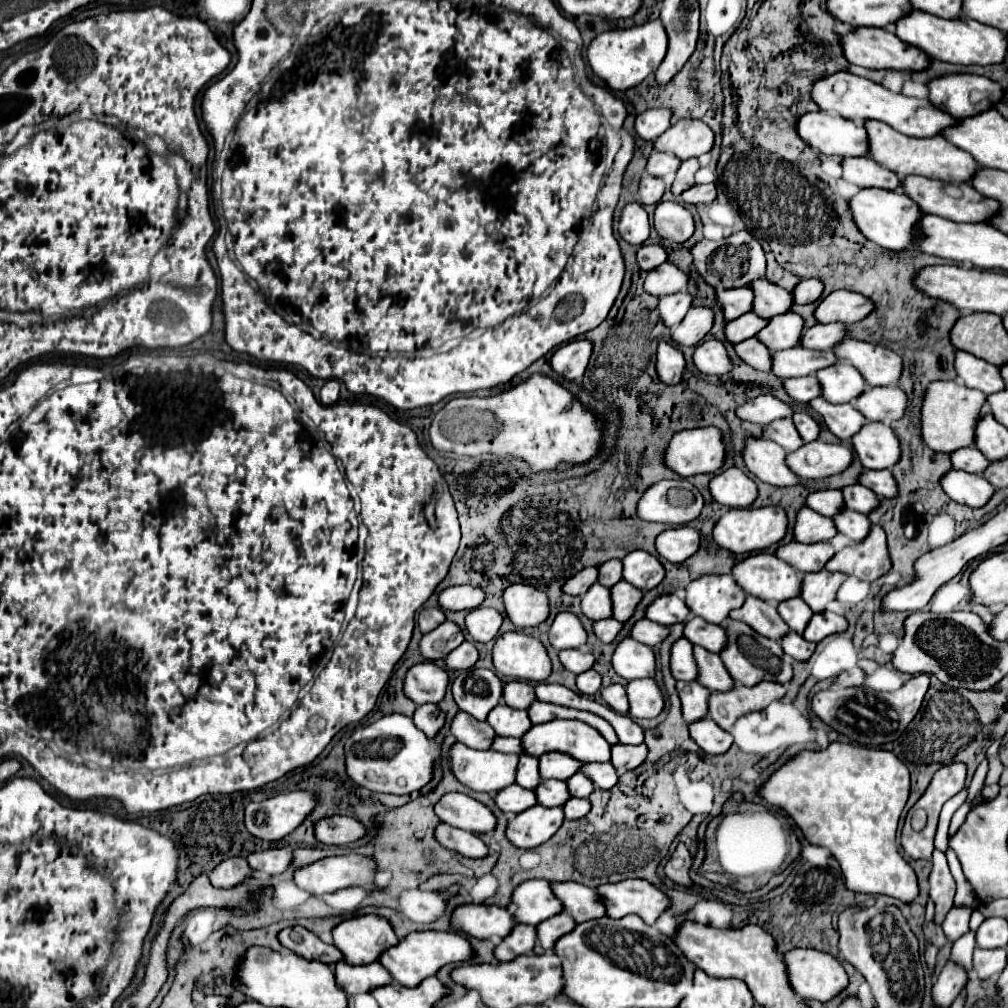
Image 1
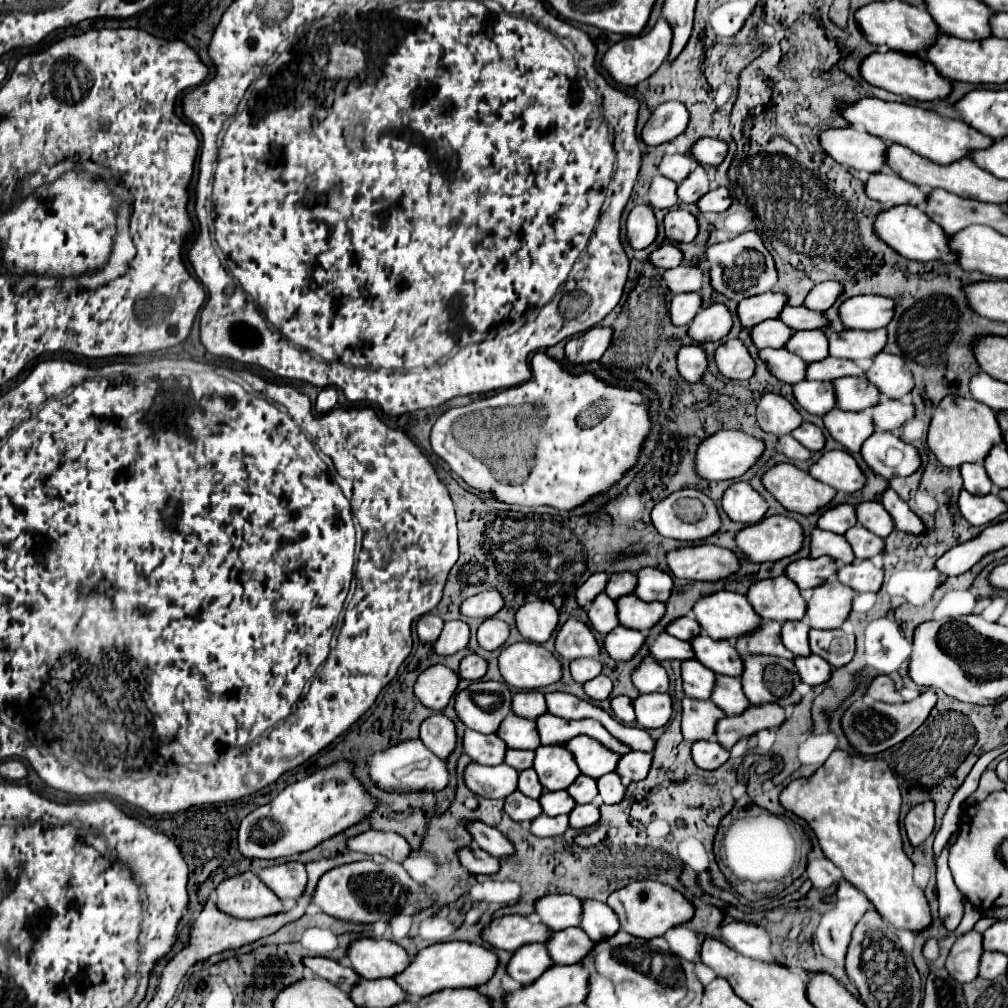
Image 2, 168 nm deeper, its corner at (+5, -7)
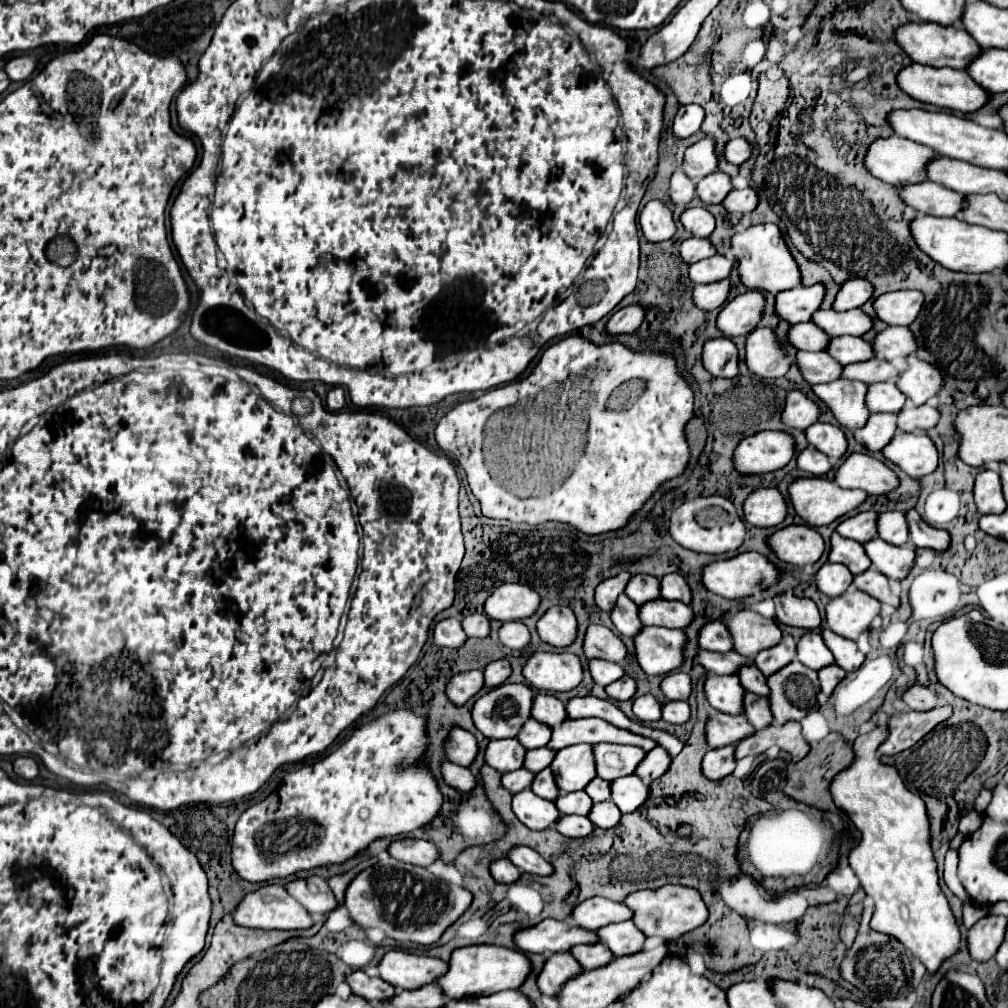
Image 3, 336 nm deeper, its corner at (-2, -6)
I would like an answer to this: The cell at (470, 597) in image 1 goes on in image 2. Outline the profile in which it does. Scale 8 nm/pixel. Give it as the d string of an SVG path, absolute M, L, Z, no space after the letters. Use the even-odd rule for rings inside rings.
M484 591L466 599L460 607L464 617L494 617L504 607L504 597L500 591Z

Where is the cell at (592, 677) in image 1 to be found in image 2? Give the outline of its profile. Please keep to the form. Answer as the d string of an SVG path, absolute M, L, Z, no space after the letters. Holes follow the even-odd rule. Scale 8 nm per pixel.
M598 675L596 679L584 683L584 691L588 693L590 699L596 699L596 701L602 701L602 699L608 699L610 693L612 693L612 679L608 679L606 675Z

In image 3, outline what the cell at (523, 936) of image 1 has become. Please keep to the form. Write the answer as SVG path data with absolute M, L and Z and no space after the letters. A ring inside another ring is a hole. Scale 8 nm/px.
M569 952L551 954L545 960L545 964L537 976L537 988L547 996L555 996L559 986L563 986L563 982L567 982L567 978L573 978L579 972L581 972L581 966L579 966L579 962L575 962L575 958Z

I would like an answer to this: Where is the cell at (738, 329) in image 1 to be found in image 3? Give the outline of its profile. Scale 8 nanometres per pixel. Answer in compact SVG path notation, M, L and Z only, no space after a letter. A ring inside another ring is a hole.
M799 322L789 326L783 342L789 346L795 346L797 350L819 352L819 350L825 350L829 336L823 334L823 330L819 330L813 322Z

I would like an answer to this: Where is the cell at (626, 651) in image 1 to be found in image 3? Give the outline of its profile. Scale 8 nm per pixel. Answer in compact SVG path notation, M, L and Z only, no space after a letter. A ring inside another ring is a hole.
M671 672L661 680L661 692L667 700L687 700L691 694L691 678L685 672Z

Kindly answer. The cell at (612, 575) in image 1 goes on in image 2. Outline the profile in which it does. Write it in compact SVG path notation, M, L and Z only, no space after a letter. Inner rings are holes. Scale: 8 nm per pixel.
M614 573L610 575L610 583L606 587L606 593L616 601L620 597L632 595L636 589L636 575L634 573Z

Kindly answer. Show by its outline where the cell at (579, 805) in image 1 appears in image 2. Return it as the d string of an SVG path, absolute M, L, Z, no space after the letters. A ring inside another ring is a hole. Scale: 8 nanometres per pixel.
M586 803L586 805L576 805L570 813L570 827L574 829L584 829L594 825L600 819L600 809L594 803Z

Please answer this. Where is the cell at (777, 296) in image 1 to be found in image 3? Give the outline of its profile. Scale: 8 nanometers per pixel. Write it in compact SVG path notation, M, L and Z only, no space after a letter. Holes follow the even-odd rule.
M817 310L811 316L811 322L817 324L825 334L829 336L861 336L871 328L871 318L863 314L861 310L847 310L847 312L835 312L835 310Z

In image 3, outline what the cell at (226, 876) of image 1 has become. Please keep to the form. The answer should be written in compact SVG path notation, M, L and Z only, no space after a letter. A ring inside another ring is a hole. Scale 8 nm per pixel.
M265 884L245 894L233 912L233 920L239 926L265 930L299 930L313 924L311 914L281 884Z

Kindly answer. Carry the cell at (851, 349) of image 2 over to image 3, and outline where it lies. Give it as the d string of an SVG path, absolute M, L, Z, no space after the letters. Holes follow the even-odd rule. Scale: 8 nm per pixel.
M889 326L881 330L871 342L875 358L883 358L891 362L893 358L905 358L915 352L915 338L905 326Z

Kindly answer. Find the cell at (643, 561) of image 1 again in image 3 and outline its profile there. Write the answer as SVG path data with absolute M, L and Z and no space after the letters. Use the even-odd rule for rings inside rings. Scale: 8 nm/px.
M665 574L661 578L659 592L665 600L679 600L679 602L685 602L685 604L691 602L691 590L689 590L685 578L679 576L679 574Z

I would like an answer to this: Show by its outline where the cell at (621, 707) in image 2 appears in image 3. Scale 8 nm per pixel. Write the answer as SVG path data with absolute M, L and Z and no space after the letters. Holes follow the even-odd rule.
M651 694L639 696L639 698L633 700L633 714L635 714L641 722L649 724L649 722L659 720L659 714L661 714L659 706L661 706L661 704L659 704Z

